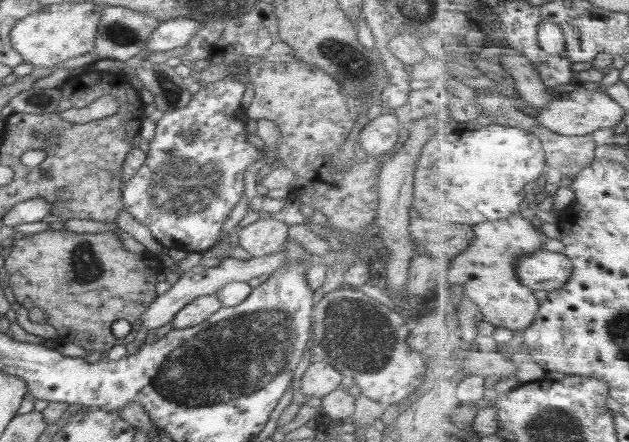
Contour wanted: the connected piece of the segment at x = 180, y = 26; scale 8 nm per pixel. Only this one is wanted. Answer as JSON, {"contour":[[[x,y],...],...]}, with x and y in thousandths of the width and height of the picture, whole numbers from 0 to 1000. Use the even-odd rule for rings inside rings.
{"contour":[[[294,41],[254,50],[251,63],[242,70],[231,113],[248,122],[294,106],[318,61],[321,54],[316,50]]]}

